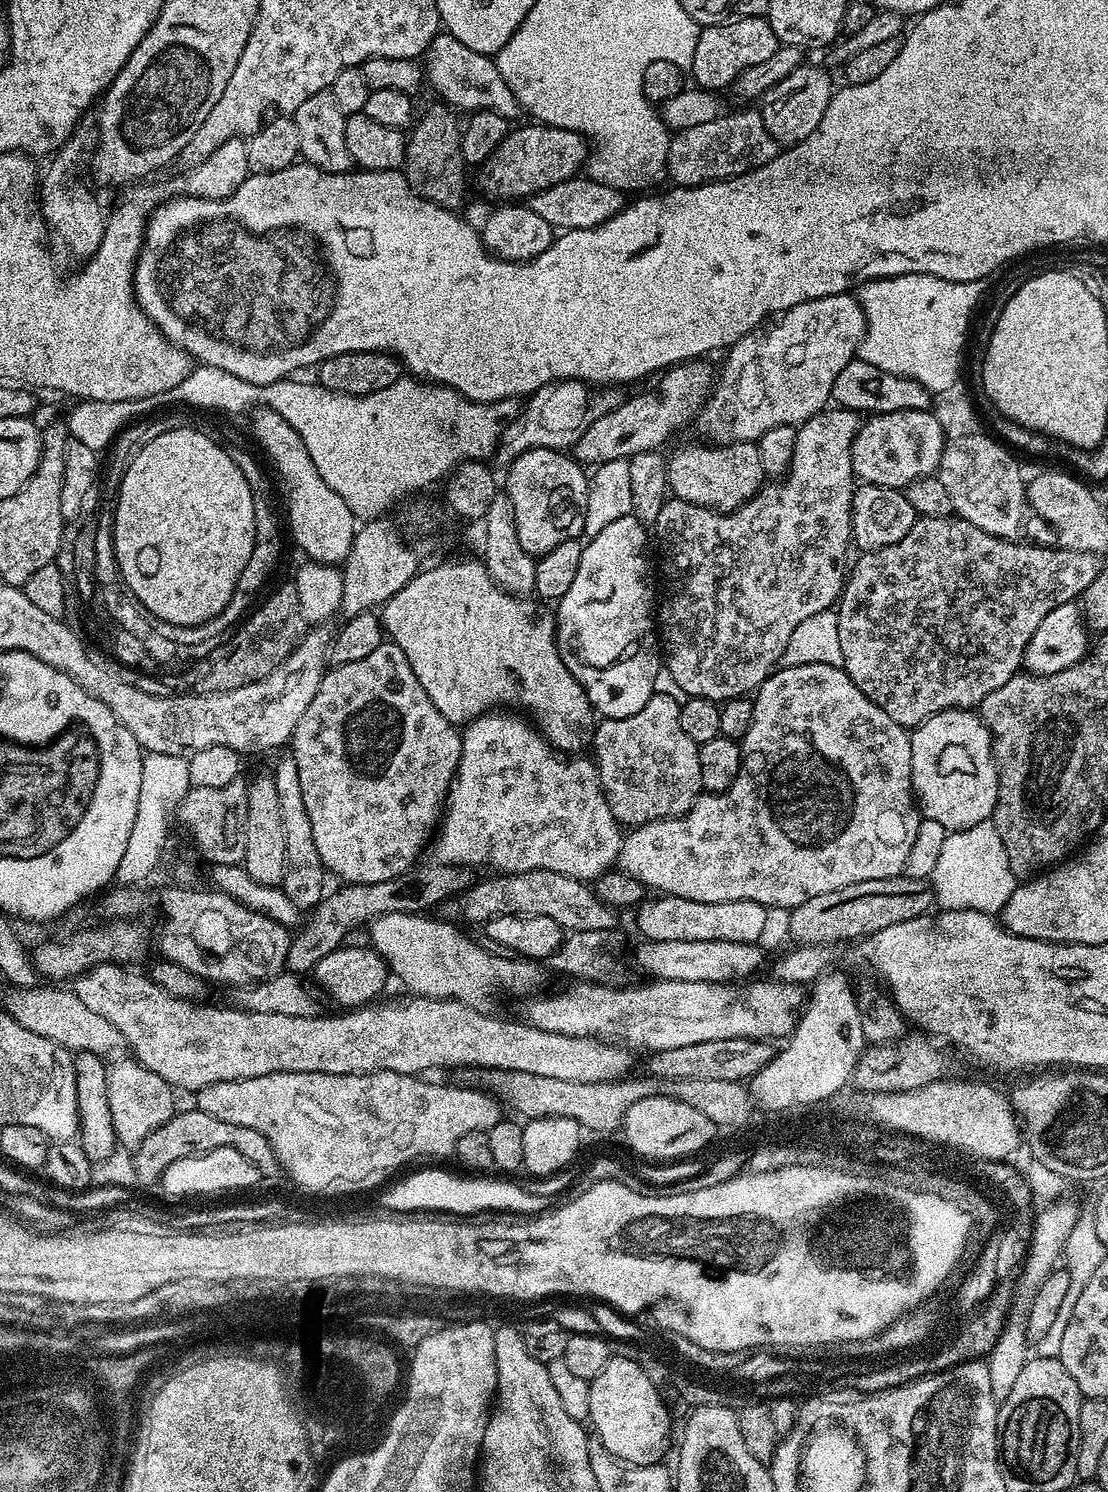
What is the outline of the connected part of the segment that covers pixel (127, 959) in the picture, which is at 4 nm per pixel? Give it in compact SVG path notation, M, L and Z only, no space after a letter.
M108 922L105 928L96 928L93 932L76 932L73 936L68 936L65 940L48 940L45 944L40 944L31 953L30 959L36 966L36 971L41 977L49 976L49 981L64 982L64 979L75 978L82 972L89 972L94 966L99 964L122 964L125 966L135 965L135 960L140 960L148 952L148 932L140 922Z

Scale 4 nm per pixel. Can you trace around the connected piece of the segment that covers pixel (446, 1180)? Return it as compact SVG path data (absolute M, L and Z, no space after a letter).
M424 1168L422 1170L418 1170L412 1174L408 1174L406 1176L401 1175L398 1179L398 1181L396 1181L394 1184L389 1183L387 1185L388 1188L388 1194L385 1196L384 1198L384 1204L389 1211L393 1211L393 1212L421 1212L423 1214L426 1213L432 1213L432 1214L447 1214L450 1216L459 1216L459 1217L467 1217L466 1214L478 1214L480 1212L484 1212L486 1210L496 1210L498 1212L516 1212L518 1213L518 1216L530 1216L536 1213L539 1213L541 1211L541 1208L543 1207L542 1204L542 1198L540 1195L520 1186L518 1183L516 1182L512 1182L510 1180L510 1178L503 1178L500 1176L497 1176L498 1178L494 1178L495 1176L469 1176L466 1174L460 1174L460 1175L464 1175L464 1176L458 1176L456 1174L452 1174L446 1170L442 1170L440 1168Z

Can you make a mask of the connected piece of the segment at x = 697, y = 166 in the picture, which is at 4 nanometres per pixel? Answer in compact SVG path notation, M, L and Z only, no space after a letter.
M759 111L732 112L714 118L714 122L702 122L702 126L690 126L679 129L668 141L668 163L666 176L672 179L673 185L681 188L697 188L699 184L710 184L714 180L729 180L735 176L746 174L758 166L766 166L776 156L778 145L766 130Z

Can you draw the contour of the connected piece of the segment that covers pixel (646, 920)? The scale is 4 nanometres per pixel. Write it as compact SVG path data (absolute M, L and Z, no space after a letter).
M663 894L645 899L635 909L636 928L644 940L654 942L750 942L757 943L768 924L769 909L758 902L694 902Z

